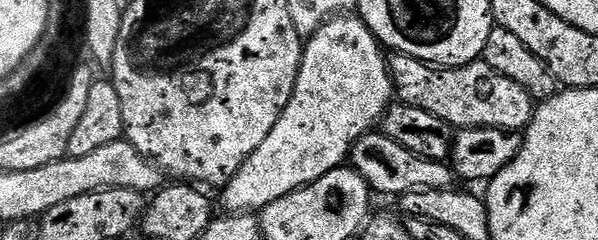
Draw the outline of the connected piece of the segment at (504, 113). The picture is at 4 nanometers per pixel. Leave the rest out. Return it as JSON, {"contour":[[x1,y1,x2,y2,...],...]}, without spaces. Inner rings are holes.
{"contour":[[388,56,388,72,392,76,394,96,399,103,418,106,442,118,453,129,502,128,509,134,519,133,532,120,534,101,518,82,510,82,498,70,490,70,483,59,461,68,437,68,413,56]]}

